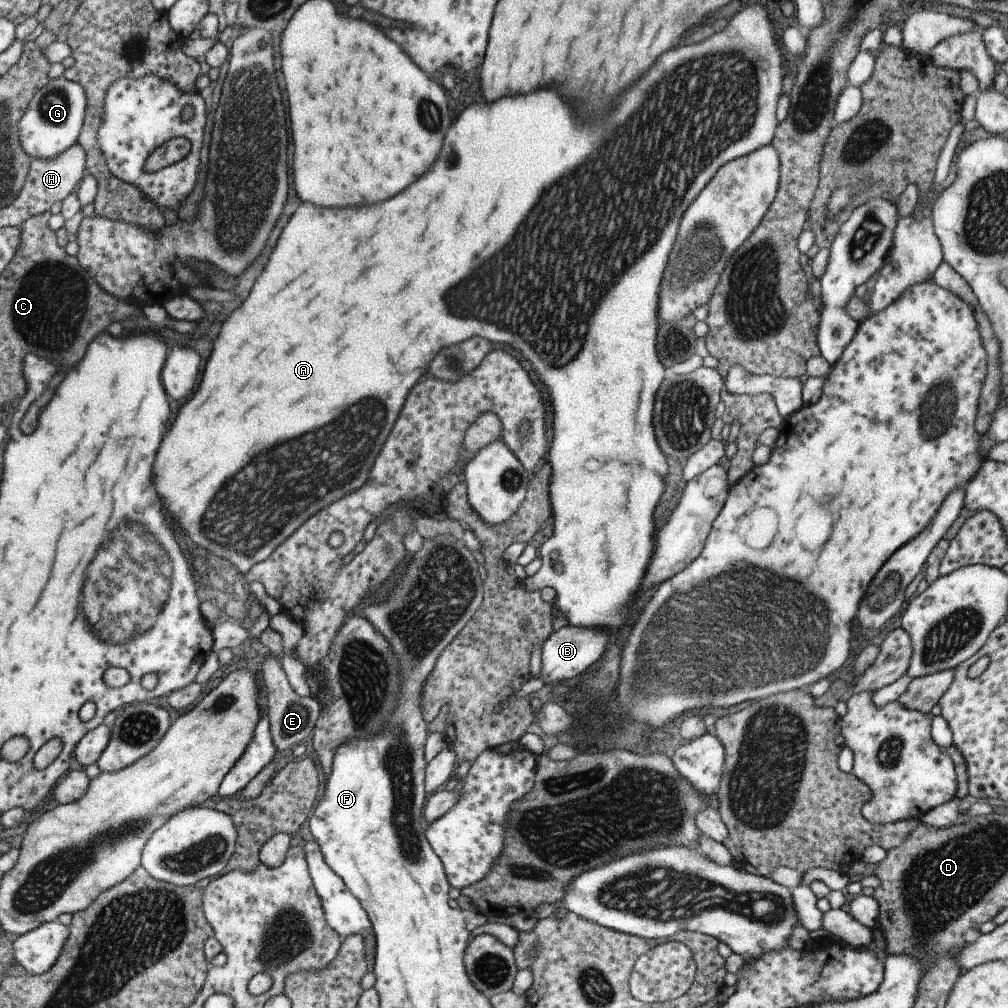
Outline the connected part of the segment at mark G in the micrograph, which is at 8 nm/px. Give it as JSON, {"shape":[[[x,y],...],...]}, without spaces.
{"shape":[[[64,76],[50,79],[50,83],[38,89],[26,116],[19,125],[23,148],[33,157],[52,159],[62,155],[75,145],[82,133],[89,105],[85,87],[80,82]]]}

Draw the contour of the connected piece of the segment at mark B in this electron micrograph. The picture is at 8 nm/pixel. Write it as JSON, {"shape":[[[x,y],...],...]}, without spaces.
{"shape":[[[561,626],[552,632],[544,641],[540,648],[541,669],[539,678],[543,682],[555,685],[562,680],[571,680],[573,676],[589,671],[590,667],[599,660],[601,652],[605,650],[609,640],[607,630],[599,628],[577,628],[577,626]]]}

